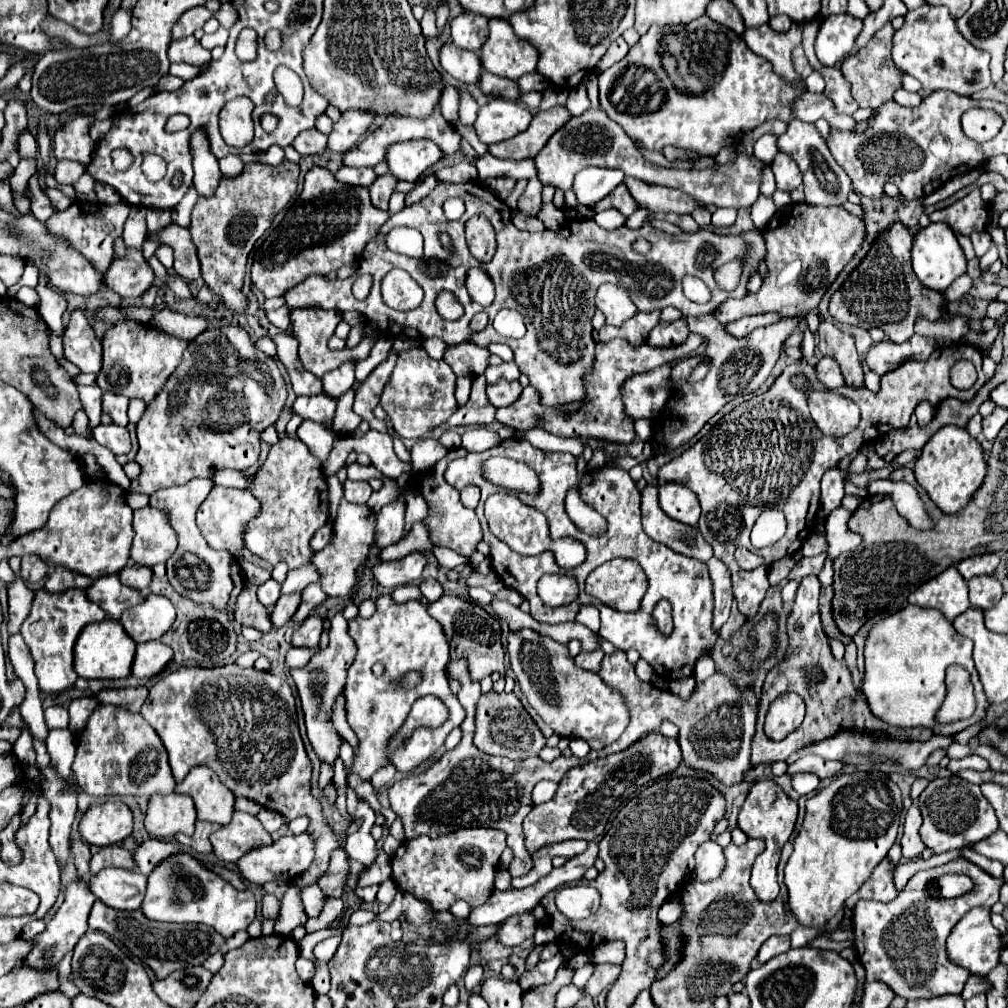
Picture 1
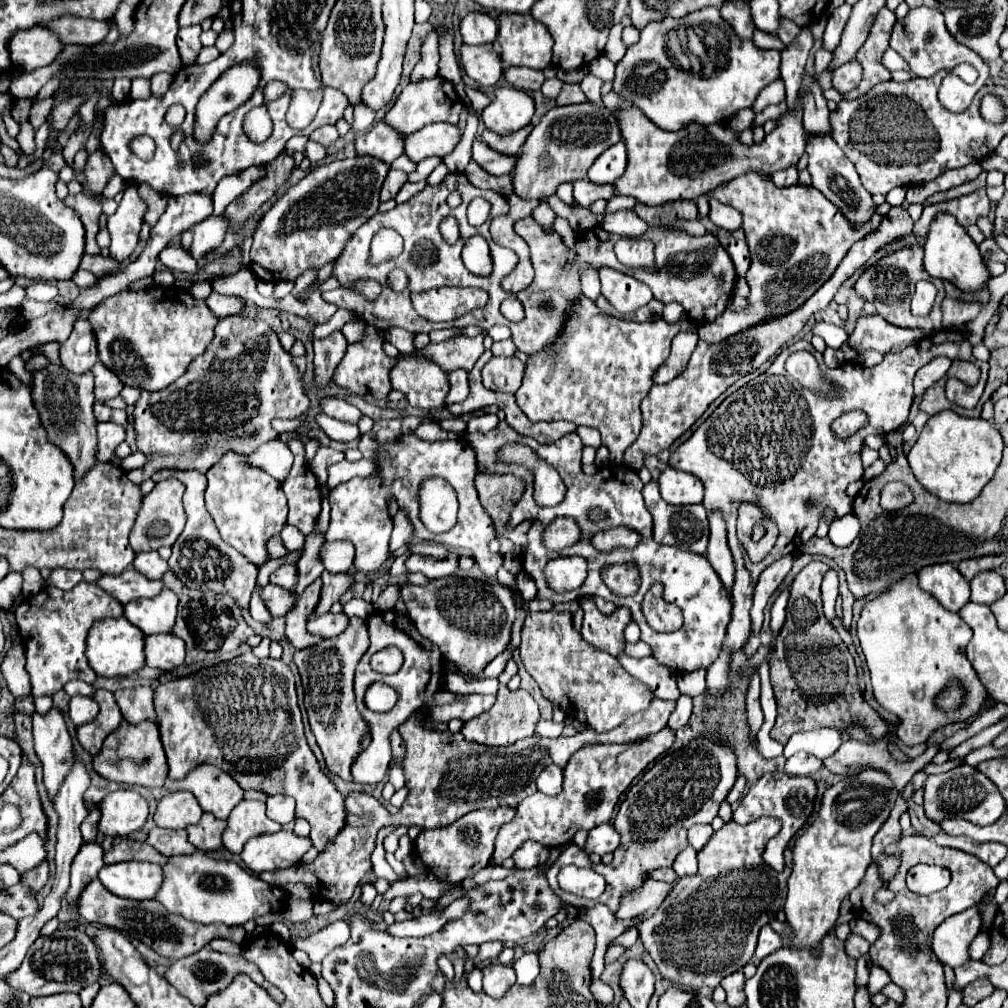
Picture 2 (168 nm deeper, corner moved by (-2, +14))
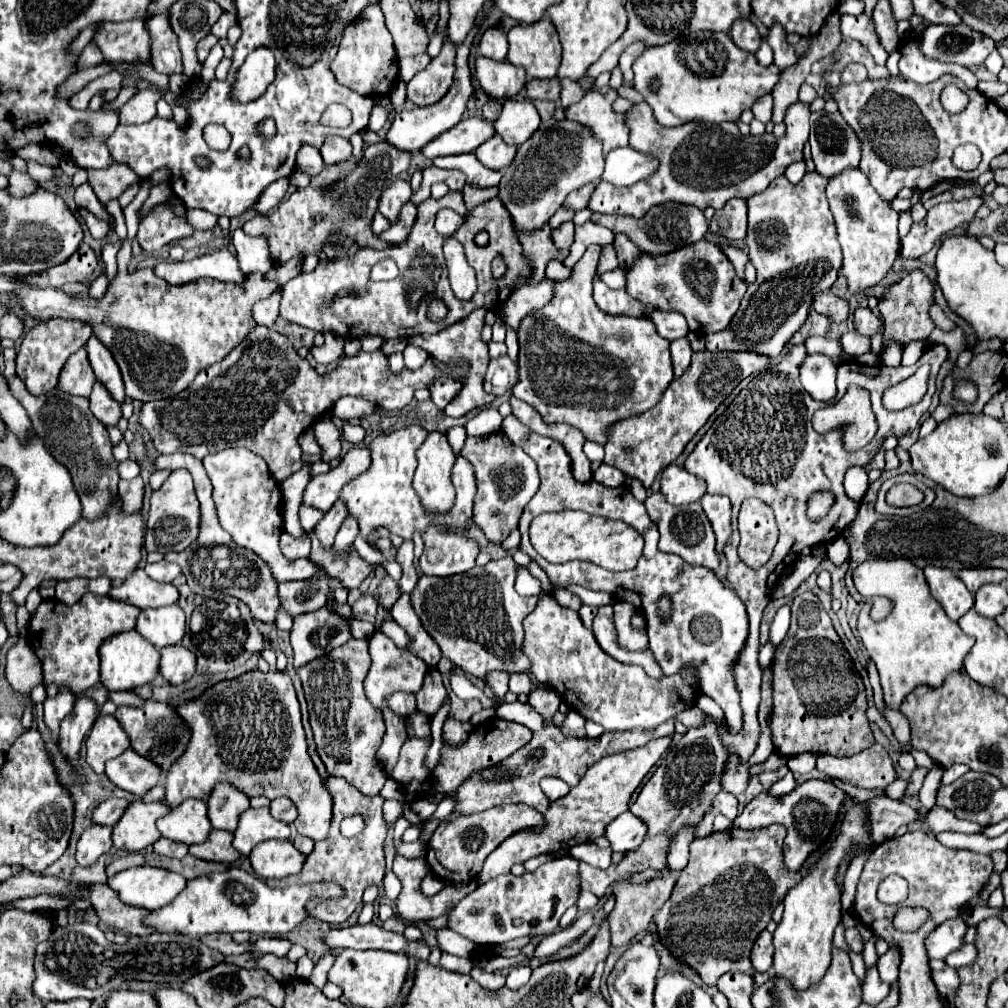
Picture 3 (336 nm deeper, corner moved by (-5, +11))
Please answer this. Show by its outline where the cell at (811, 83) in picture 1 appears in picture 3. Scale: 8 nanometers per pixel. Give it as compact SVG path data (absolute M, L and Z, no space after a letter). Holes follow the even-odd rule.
M860 14L860 16L842 16L842 34L844 38L854 38L862 44L868 46L868 52L874 56L876 64L886 64L888 60L888 52L882 48L878 34L874 30L874 22L868 14Z

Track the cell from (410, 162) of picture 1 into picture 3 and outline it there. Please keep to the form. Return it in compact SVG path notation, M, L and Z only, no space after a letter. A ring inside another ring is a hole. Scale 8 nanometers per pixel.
M468 118L450 128L448 132L440 134L436 140L426 144L422 154L426 158L436 156L450 156L450 154L468 154L474 152L482 142L496 134L494 124L484 118Z

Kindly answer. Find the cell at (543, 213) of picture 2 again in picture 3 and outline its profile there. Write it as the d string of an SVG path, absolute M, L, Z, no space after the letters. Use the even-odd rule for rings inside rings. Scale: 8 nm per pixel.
M572 222L562 224L558 230L552 232L552 240L558 248L570 248L574 242L574 224Z

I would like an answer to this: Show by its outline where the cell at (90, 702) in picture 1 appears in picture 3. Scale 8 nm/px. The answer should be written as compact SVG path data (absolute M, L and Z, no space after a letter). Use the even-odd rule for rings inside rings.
M98 716L94 722L94 728L88 734L86 740L86 764L96 772L104 772L104 764L120 752L130 748L128 736L122 732L118 720L114 716Z

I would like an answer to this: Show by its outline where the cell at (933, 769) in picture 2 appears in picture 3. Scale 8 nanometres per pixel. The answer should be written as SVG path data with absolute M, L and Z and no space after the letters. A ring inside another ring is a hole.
M896 779L892 784L887 786L884 791L886 795L894 800L901 799L904 795L908 780Z

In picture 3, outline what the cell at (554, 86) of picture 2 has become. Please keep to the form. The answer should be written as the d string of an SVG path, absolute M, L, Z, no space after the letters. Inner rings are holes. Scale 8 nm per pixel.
M564 78L564 80L560 80L562 82L562 96L560 96L560 102L562 102L562 106L564 108L568 108L568 106L572 106L572 104L576 104L576 102L580 102L582 98L584 98L584 90L582 90L582 86L578 84L578 82L574 82L574 80L568 80L568 78Z

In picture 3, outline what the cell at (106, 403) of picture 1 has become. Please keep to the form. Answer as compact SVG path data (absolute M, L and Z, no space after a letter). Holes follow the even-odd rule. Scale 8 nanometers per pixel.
M90 336L88 344L86 344L86 352L88 352L88 360L90 360L90 366L96 374L96 378L112 392L114 400L124 402L122 376L120 376L118 364L114 362L110 350L96 336Z

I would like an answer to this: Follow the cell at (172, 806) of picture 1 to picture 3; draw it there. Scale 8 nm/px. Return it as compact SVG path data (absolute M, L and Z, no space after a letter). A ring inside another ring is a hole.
M186 800L180 808L174 808L168 816L158 820L158 830L164 838L184 844L202 844L208 840L212 824L202 800Z

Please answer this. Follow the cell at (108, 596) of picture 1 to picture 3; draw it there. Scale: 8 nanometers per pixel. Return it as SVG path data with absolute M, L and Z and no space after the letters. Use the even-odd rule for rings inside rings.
M144 570L132 572L120 586L114 586L110 590L110 596L114 600L138 606L138 608L160 608L168 604L176 604L180 594L174 584L156 582L146 576Z

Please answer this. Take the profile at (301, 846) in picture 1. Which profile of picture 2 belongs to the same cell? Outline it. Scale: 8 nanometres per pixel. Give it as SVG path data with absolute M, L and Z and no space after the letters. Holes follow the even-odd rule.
M281 829L275 835L259 835L245 843L241 859L255 875L293 867L311 849L311 839Z

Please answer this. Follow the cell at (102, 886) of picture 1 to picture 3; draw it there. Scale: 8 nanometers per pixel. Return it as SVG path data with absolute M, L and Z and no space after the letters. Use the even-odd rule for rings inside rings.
M136 866L110 878L108 886L114 888L124 902L146 910L156 910L170 904L186 888L186 878L154 866ZM128 896L140 898L128 900Z

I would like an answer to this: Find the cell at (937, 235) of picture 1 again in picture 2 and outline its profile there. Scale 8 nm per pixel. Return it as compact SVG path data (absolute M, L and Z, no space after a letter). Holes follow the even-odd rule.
M939 213L935 221L929 225L929 233L925 239L923 265L929 275L949 279L951 283L955 283L959 289L965 289L965 291L977 291L985 287L985 283L991 277L979 255L977 245L967 235L967 231L961 225L957 225L957 219L951 213Z

